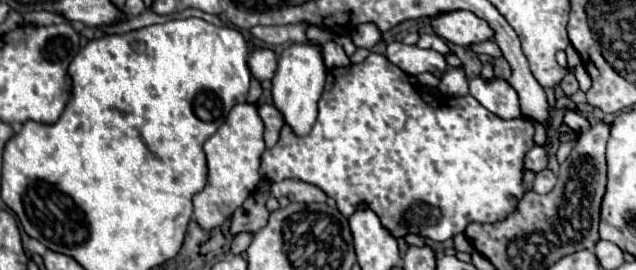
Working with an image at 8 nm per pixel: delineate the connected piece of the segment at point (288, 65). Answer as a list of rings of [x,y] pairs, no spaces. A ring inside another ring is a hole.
[[[295,42],[285,48],[279,56],[279,68],[273,76],[273,104],[283,114],[285,122],[295,130],[295,134],[303,136],[311,130],[317,118],[317,102],[325,86],[327,68],[323,64],[321,46],[311,42]]]

